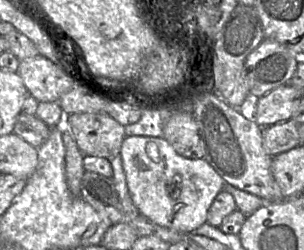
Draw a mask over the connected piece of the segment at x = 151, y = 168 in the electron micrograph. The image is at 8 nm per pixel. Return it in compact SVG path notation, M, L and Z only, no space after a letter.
M136 135L125 137L125 139L122 142L119 154L122 158L123 169L126 175L127 186L132 201L142 215L144 215L149 220L151 220L152 222L159 226L186 233L191 233L195 229L200 227L202 224L207 223L206 222L207 212L217 194L223 190L224 180L205 159L189 159L179 155L163 137L136 136Z

